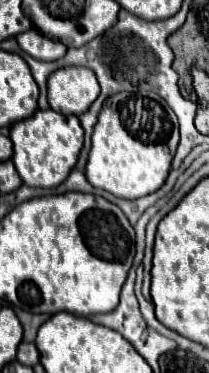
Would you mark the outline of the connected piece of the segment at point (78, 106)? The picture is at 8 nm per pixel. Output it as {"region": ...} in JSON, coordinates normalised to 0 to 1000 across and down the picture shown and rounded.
{"region":[[[402,177],[287,182],[230,209],[230,279],[316,311],[402,306],[469,252],[478,231],[459,204]]]}

